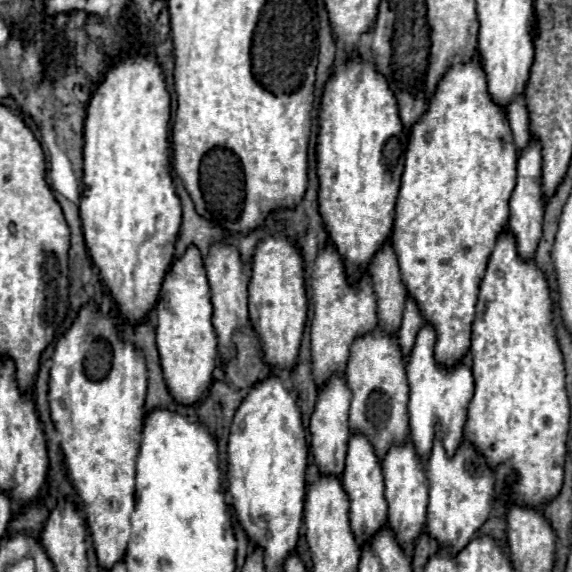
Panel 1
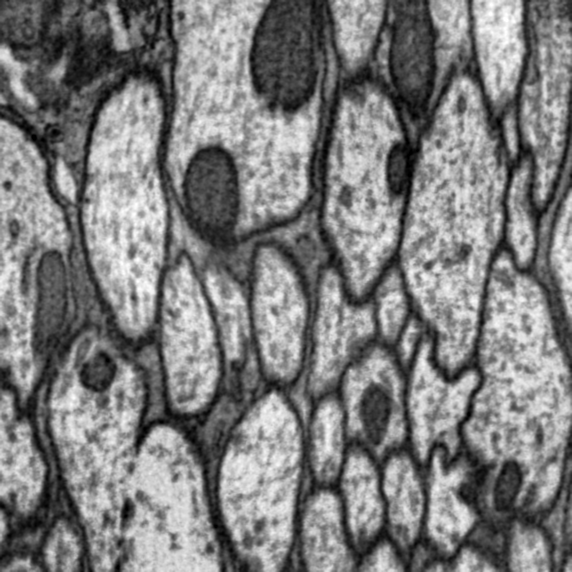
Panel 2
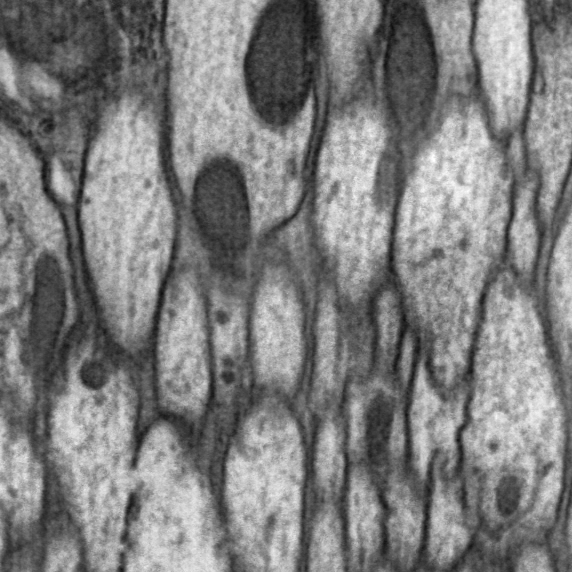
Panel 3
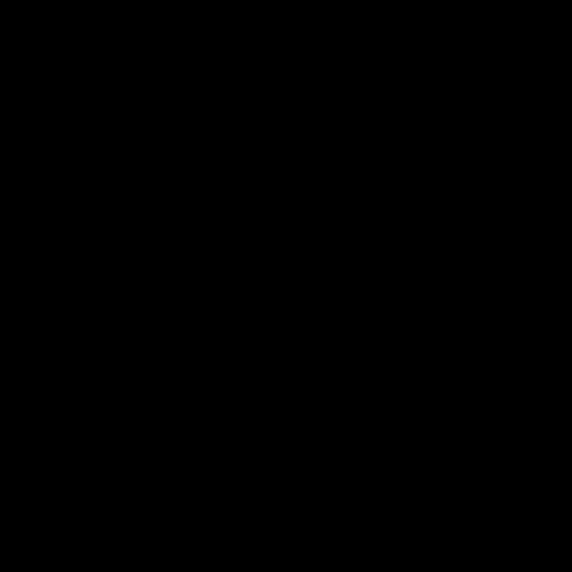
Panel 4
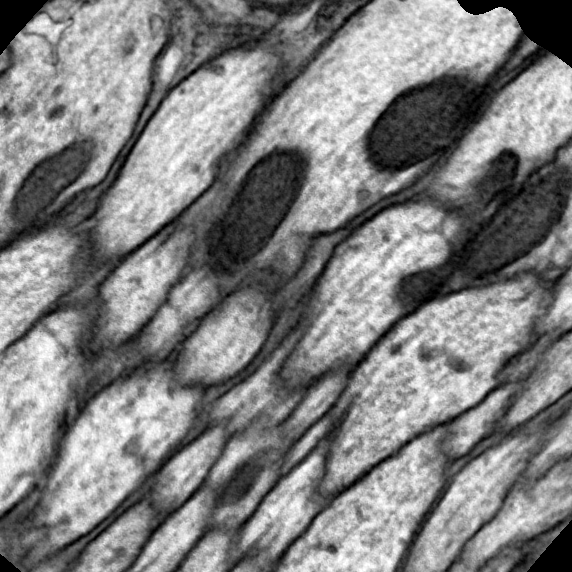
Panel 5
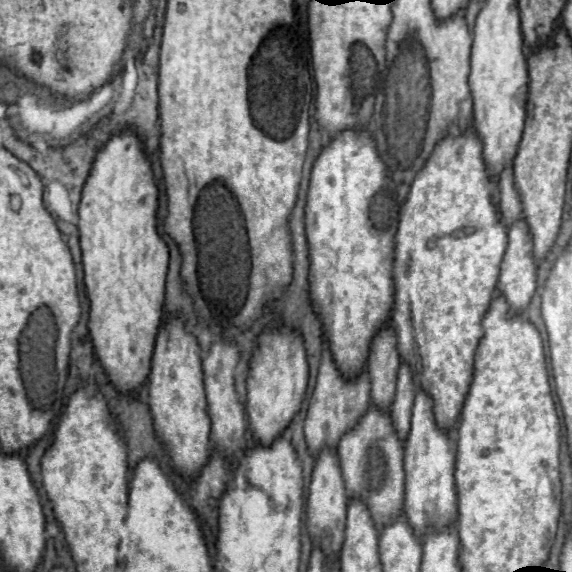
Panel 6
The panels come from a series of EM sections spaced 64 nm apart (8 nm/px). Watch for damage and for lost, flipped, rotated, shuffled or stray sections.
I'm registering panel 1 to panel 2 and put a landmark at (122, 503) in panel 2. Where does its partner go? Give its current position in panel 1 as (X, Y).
(126, 498)

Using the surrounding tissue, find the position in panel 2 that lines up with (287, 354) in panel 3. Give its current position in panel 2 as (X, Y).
(289, 355)

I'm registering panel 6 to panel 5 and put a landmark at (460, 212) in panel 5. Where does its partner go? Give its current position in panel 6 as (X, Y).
(361, 118)

